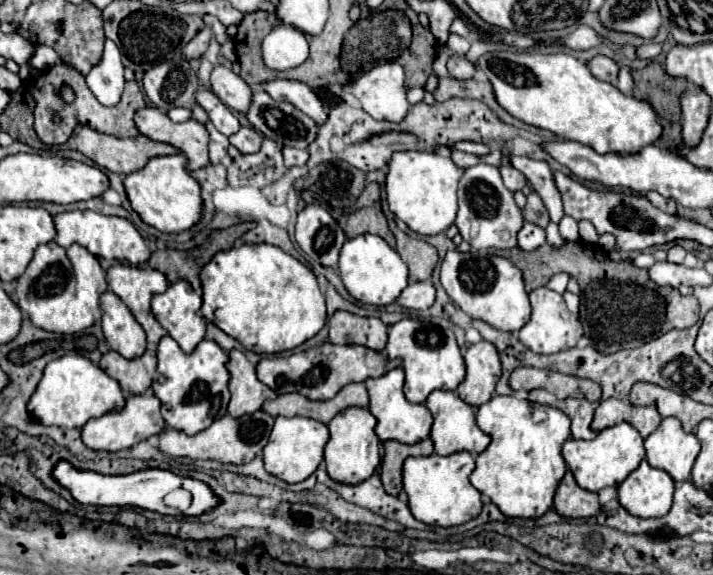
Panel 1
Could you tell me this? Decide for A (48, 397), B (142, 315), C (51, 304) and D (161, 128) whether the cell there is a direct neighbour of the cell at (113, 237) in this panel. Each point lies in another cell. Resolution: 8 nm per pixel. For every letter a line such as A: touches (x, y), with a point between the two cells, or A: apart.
A: apart
B: touches (132, 264)
C: touches (78, 245)
D: apart

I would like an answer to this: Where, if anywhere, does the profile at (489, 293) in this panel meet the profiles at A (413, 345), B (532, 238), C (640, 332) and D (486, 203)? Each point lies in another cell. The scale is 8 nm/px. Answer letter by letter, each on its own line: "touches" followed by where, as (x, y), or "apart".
A: apart
B: apart
C: touches (514, 265)
D: touches (480, 248)

